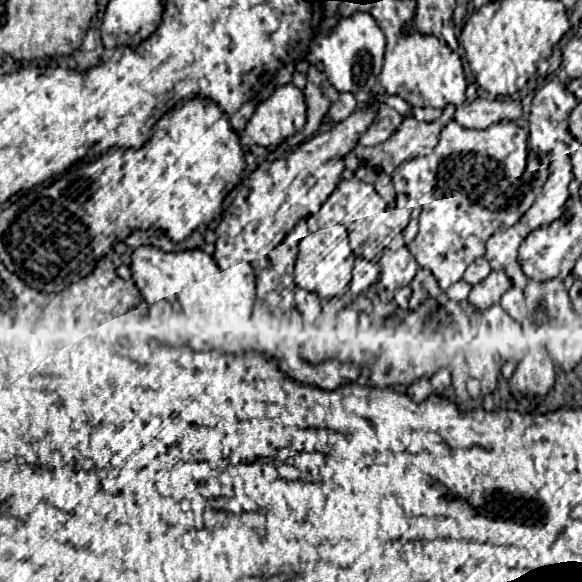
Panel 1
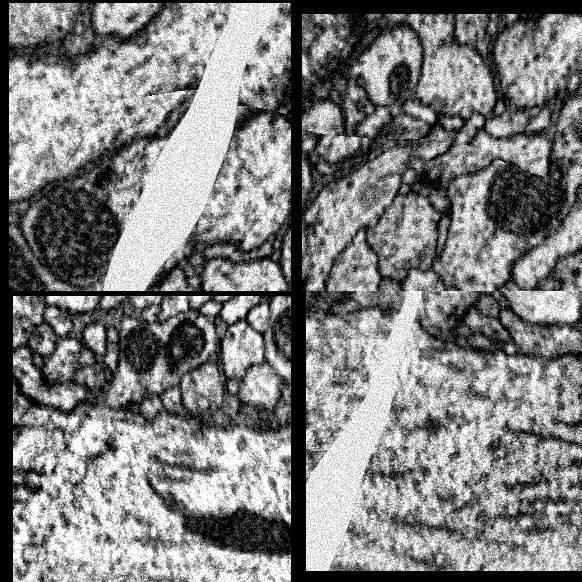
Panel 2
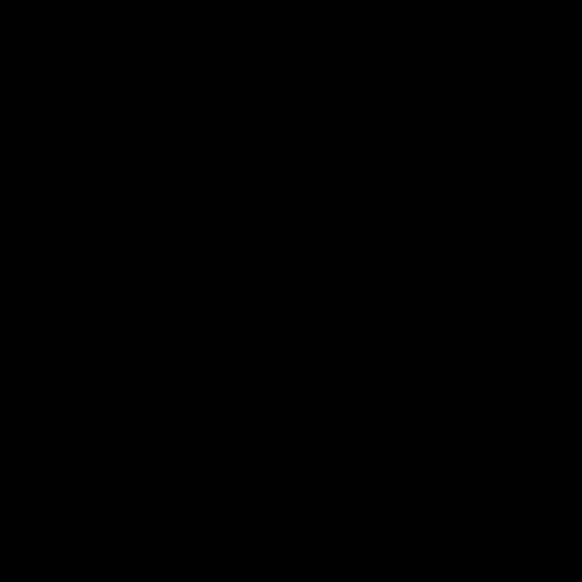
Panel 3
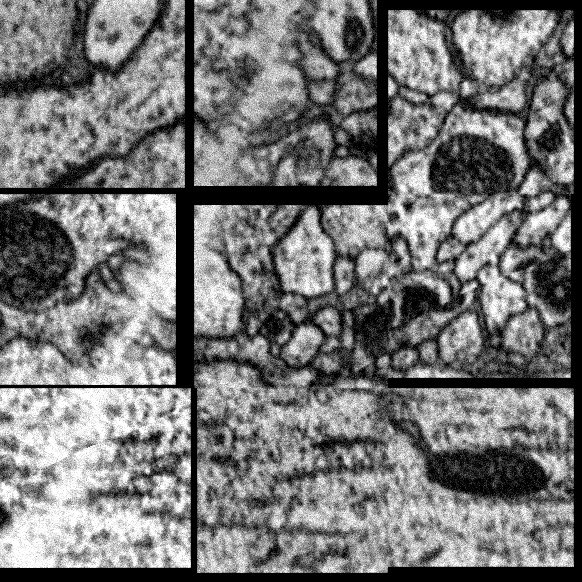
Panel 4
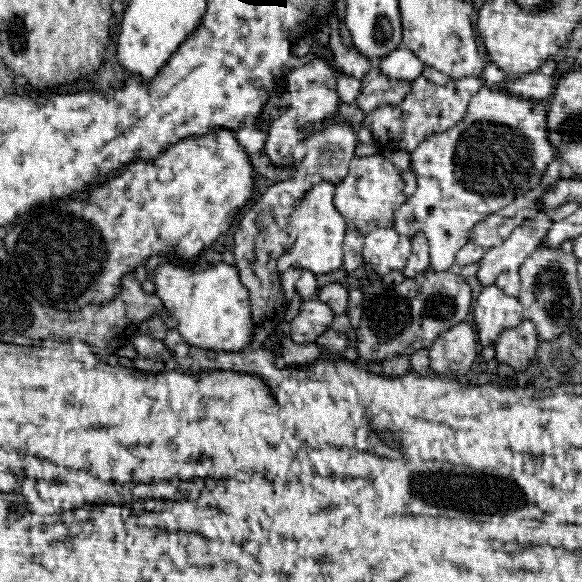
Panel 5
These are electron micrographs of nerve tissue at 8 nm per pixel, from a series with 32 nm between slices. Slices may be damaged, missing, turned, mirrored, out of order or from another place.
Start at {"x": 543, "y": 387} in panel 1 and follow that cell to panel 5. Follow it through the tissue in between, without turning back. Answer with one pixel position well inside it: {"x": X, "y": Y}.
{"x": 517, "y": 347}

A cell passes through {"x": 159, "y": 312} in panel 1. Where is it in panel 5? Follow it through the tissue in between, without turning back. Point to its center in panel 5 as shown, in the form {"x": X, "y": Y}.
{"x": 159, "y": 328}

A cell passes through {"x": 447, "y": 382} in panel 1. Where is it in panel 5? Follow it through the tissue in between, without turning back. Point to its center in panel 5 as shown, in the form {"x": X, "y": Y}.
{"x": 419, "y": 361}

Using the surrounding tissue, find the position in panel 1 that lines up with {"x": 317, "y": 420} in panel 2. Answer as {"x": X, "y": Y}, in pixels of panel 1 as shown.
{"x": 30, "y": 429}

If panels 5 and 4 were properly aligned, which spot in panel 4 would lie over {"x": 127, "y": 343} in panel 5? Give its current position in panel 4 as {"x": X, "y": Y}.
{"x": 97, "y": 343}

